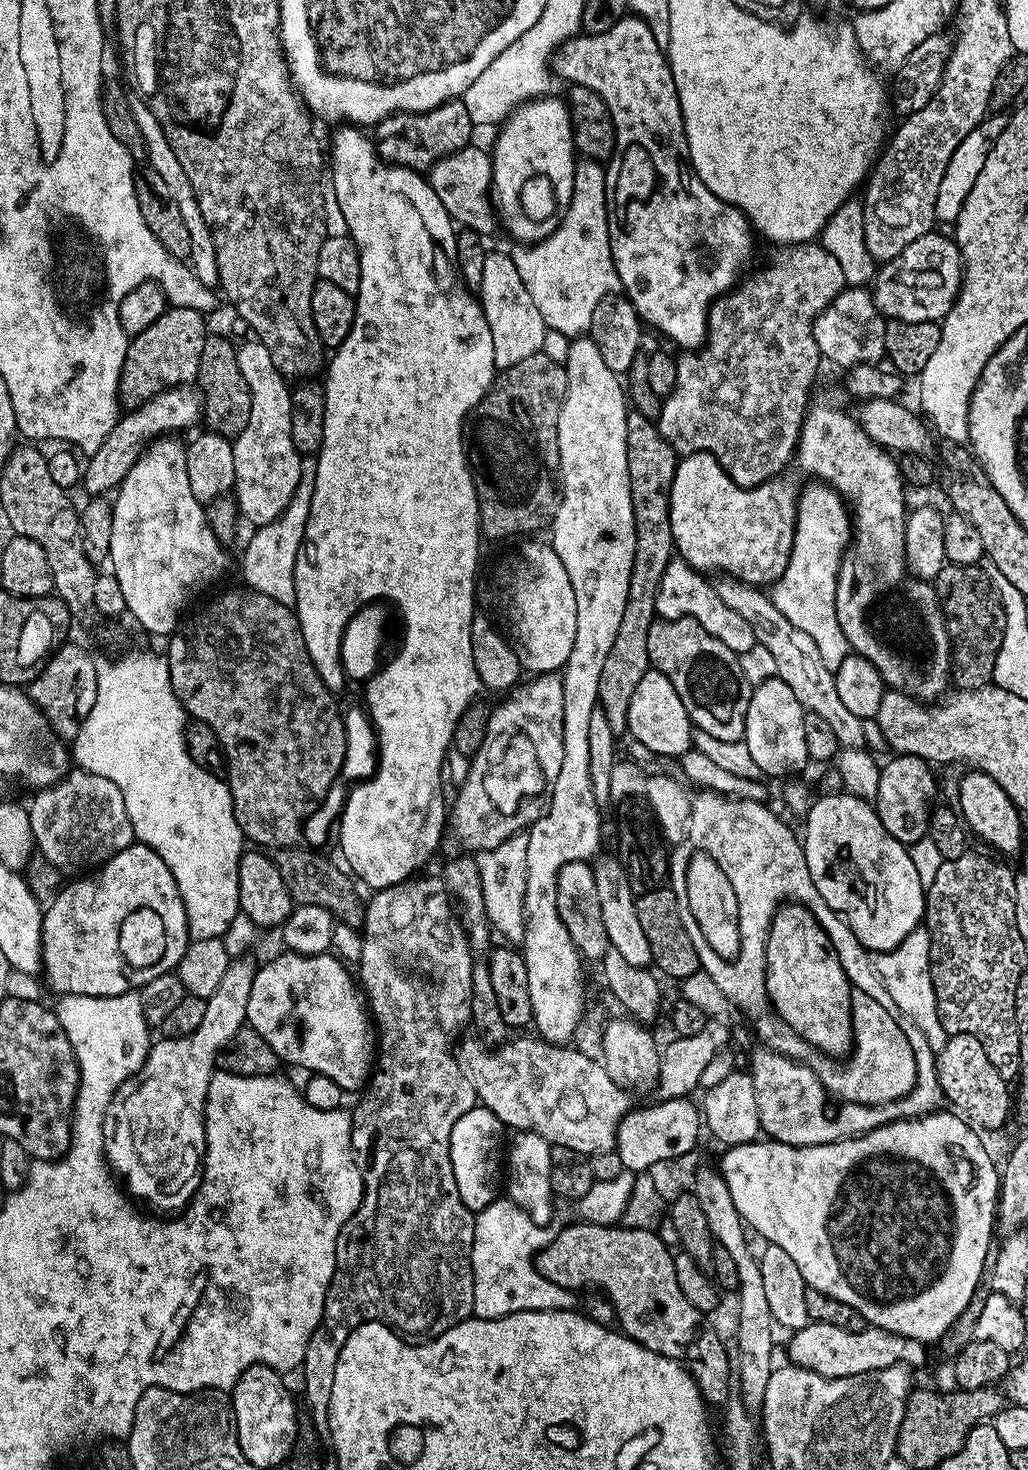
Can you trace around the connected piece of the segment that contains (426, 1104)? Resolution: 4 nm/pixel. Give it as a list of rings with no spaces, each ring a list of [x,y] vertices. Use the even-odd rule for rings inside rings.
[[[424,876],[421,880],[409,878],[400,884],[395,884],[389,888],[382,888],[371,893],[372,901],[367,901],[364,910],[364,922],[362,933],[364,941],[359,941],[358,947],[361,956],[358,961],[360,976],[358,972],[358,984],[366,997],[367,1007],[370,1009],[371,1019],[374,1021],[375,1031],[378,1033],[378,1051],[374,1057],[374,1067],[371,1077],[363,1089],[360,1101],[356,1108],[351,1109],[352,1114],[352,1151],[356,1153],[356,1164],[364,1174],[364,1197],[358,1206],[358,1210],[346,1222],[346,1226],[338,1237],[336,1247],[336,1269],[334,1278],[328,1287],[326,1302],[324,1303],[324,1316],[320,1320],[320,1325],[314,1330],[310,1342],[306,1346],[306,1354],[302,1365],[304,1372],[304,1400],[308,1403],[308,1408],[312,1411],[312,1420],[317,1424],[315,1427],[320,1430],[327,1429],[328,1426],[328,1407],[330,1406],[330,1390],[334,1386],[334,1372],[340,1352],[348,1336],[360,1324],[368,1321],[390,1322],[391,1327],[397,1333],[405,1337],[420,1336],[416,1338],[435,1338],[442,1333],[450,1330],[453,1325],[461,1324],[462,1321],[469,1319],[473,1315],[474,1306],[474,1278],[472,1277],[472,1243],[474,1242],[474,1226],[476,1218],[474,1213],[468,1209],[459,1197],[457,1183],[454,1180],[454,1166],[450,1160],[450,1134],[454,1129],[454,1124],[462,1114],[477,1106],[476,1088],[472,1085],[471,1079],[466,1075],[465,1069],[448,1053],[448,1031],[455,1024],[467,1025],[471,1021],[471,972],[474,961],[474,953],[468,944],[468,935],[460,923],[457,913],[454,911],[454,901],[449,893],[447,885],[443,879],[432,876]],[[399,956],[405,956],[408,960],[420,960],[420,968],[424,972],[432,975],[432,984],[436,988],[427,988],[420,980],[415,980],[410,973],[404,969],[404,964],[399,960]]]

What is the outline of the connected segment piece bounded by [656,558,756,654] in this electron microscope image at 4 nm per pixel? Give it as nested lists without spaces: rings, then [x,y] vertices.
[[[674,558],[666,566],[662,573],[662,582],[658,582],[658,594],[656,595],[656,614],[662,620],[677,620],[683,616],[694,618],[709,634],[714,634],[718,642],[730,646],[730,650],[742,653],[750,650],[750,646],[756,644],[756,631],[742,618],[718,598],[715,587],[707,584],[705,577],[696,569],[687,564],[685,560]]]

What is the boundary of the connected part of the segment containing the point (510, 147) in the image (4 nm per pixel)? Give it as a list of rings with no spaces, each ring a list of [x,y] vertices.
[[[549,94],[547,96],[541,96],[538,100],[527,100],[524,104],[518,105],[508,115],[508,119],[499,125],[496,134],[496,144],[490,150],[492,157],[492,190],[490,195],[496,210],[496,215],[502,228],[505,228],[513,236],[514,239],[512,240],[523,242],[525,245],[533,245],[537,241],[544,240],[560,225],[560,219],[563,218],[565,210],[570,206],[571,191],[574,190],[574,174],[576,173],[578,153],[574,146],[574,138],[572,137],[572,119],[568,113],[567,103],[563,99],[555,100],[554,96]]]

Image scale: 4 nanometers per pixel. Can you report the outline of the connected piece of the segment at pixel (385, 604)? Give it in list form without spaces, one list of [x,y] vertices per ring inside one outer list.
[[[375,600],[365,604],[356,604],[352,612],[348,612],[348,620],[344,620],[344,628],[340,628],[340,636],[336,636],[336,664],[341,664],[345,678],[361,676],[367,678],[375,672],[382,674],[400,660],[400,652],[404,649],[404,632],[408,629],[408,616],[404,616],[404,604],[393,600]]]

